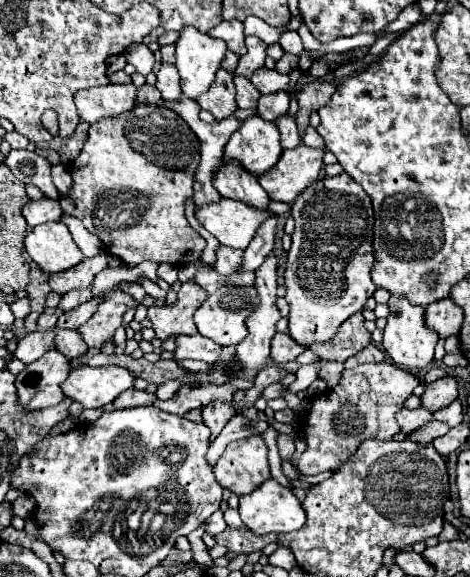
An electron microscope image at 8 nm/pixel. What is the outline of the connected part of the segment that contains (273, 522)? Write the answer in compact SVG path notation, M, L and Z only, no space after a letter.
M274 477L266 479L250 495L242 495L238 509L240 509L240 517L242 517L244 525L250 531L254 531L256 535L264 535L264 533L290 533L290 531L300 529L306 523L306 515L304 515L304 509L300 505L300 501L292 495L292 491L288 487L280 485Z

